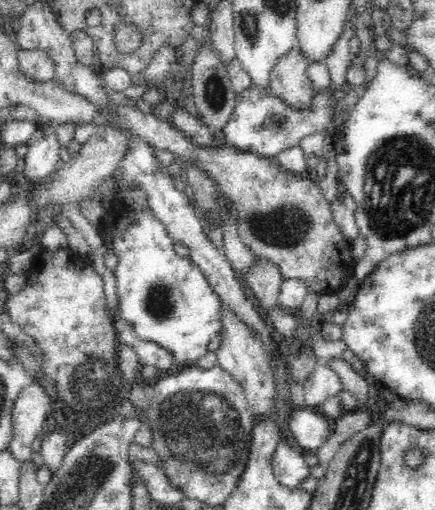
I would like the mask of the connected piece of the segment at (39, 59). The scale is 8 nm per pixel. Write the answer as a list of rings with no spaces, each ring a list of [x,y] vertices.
[[[44,48],[21,49],[18,51],[21,73],[33,81],[50,81],[55,73],[55,60]]]

